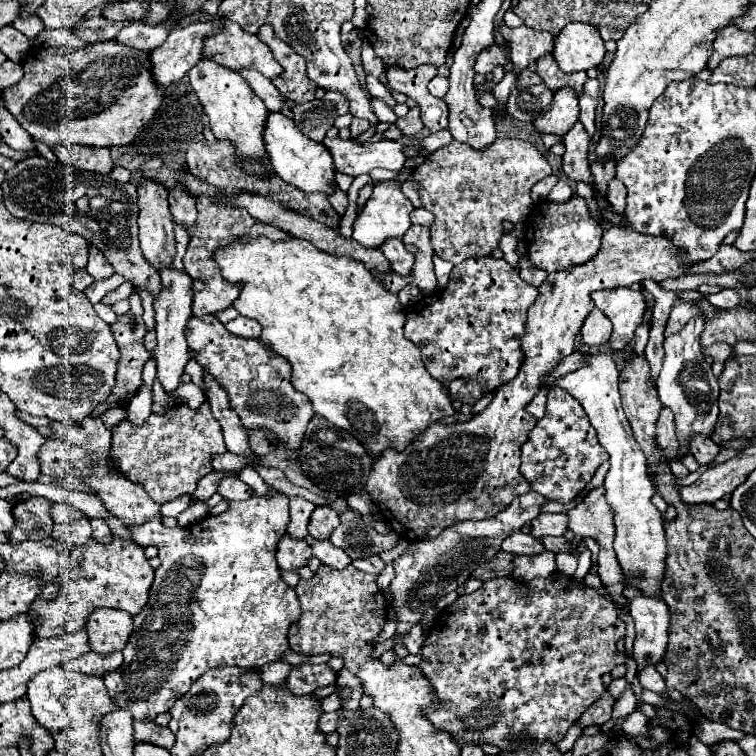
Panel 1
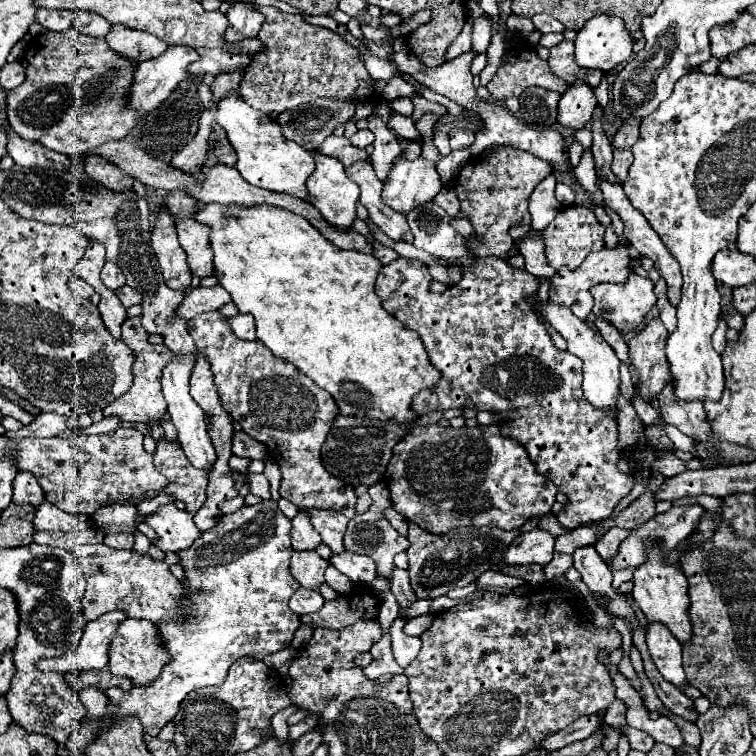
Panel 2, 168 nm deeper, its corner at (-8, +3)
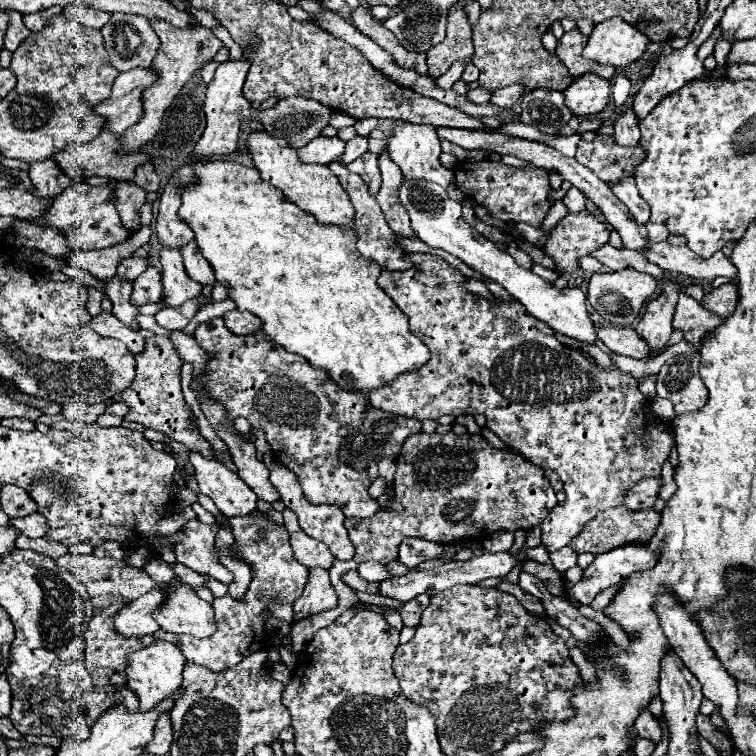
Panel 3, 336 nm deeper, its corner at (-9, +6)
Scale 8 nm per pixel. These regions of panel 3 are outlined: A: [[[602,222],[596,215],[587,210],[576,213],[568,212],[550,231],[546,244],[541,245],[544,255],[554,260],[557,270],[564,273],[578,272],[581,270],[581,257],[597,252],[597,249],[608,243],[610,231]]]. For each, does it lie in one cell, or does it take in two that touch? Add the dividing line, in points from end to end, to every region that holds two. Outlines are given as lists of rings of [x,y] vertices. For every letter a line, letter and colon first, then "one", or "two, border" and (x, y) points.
A: one

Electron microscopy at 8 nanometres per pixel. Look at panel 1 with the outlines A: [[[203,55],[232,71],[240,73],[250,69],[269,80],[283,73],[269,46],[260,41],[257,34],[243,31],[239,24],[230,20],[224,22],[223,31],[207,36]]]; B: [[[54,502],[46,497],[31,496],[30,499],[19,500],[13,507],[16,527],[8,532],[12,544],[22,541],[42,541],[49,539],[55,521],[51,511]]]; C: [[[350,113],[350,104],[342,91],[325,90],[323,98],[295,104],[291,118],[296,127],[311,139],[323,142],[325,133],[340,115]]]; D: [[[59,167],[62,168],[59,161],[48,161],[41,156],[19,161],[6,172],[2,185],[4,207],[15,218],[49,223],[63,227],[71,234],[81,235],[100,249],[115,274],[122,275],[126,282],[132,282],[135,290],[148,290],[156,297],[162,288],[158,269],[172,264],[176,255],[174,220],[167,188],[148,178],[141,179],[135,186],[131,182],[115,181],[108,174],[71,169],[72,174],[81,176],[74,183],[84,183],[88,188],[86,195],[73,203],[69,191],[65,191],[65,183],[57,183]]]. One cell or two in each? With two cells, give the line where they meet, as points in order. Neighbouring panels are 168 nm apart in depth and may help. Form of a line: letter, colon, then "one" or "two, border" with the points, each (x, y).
A: one
B: one
C: one
D: two, border (137, 186), (137, 238), (143, 257), (157, 270)

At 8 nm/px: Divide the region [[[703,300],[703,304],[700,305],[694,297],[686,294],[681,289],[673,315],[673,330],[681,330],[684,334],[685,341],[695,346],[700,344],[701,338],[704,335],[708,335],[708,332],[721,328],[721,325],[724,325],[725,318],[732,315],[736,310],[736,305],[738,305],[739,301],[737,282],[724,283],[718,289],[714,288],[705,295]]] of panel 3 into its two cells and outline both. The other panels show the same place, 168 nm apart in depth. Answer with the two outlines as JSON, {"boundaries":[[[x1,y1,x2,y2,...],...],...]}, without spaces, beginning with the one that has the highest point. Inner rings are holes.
{"boundaries":[[[737,282,724,283,703,298,702,306,720,317,727,318,736,310,739,301]],[[681,289,673,315,673,330,681,330,685,341,698,346,708,332,721,328,725,318,705,309]]]}

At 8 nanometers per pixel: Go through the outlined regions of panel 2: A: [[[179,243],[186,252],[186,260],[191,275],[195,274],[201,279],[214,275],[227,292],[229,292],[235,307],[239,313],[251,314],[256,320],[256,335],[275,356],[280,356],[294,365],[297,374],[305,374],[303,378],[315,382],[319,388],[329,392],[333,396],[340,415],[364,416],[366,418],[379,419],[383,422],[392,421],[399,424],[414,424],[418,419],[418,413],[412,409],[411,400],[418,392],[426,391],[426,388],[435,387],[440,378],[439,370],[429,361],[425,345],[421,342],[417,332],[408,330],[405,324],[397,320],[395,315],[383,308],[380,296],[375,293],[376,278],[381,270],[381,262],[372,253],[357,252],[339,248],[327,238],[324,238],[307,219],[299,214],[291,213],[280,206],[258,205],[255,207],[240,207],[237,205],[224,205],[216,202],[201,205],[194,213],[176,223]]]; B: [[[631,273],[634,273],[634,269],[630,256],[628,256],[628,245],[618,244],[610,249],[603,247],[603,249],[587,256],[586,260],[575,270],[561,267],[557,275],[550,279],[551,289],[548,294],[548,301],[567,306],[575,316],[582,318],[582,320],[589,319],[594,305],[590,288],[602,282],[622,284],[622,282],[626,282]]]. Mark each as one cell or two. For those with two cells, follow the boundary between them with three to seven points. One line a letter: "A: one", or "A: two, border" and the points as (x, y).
A: two, border (190, 216), (203, 223), (209, 229), (208, 246), (213, 254), (214, 274)
B: one

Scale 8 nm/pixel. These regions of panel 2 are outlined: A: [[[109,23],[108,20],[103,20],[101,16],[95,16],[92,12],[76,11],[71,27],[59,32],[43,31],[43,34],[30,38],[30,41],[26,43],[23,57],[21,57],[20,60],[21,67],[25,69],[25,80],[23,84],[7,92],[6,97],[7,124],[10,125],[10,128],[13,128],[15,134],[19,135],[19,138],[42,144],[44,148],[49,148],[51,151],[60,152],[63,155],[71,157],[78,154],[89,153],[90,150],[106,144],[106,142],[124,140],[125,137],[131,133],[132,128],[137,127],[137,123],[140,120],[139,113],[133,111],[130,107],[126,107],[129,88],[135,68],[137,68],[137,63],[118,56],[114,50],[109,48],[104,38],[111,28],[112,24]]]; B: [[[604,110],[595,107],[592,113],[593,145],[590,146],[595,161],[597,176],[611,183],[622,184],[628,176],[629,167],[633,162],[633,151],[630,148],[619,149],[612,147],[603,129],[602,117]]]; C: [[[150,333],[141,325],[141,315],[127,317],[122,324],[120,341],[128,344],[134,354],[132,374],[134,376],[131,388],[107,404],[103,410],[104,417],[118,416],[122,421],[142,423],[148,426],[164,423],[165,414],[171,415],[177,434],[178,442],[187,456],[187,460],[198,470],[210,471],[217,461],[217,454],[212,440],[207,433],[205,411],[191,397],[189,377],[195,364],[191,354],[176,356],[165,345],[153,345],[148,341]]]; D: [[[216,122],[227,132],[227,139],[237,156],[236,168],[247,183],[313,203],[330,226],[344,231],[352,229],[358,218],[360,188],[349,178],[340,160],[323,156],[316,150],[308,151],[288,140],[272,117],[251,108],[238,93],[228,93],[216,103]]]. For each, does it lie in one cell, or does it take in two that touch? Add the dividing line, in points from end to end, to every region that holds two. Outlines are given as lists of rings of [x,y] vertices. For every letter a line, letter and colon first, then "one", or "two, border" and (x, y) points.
A: two, border (71, 27), (74, 27), (80, 33), (103, 38)
B: two, border (614, 149), (612, 151), (610, 169), (620, 183)
C: two, border (174, 355), (162, 369), (161, 375), (161, 393), (166, 401), (167, 412)
D: two, border (312, 151), (311, 157), (314, 160), (315, 166), (305, 183), (312, 202)

